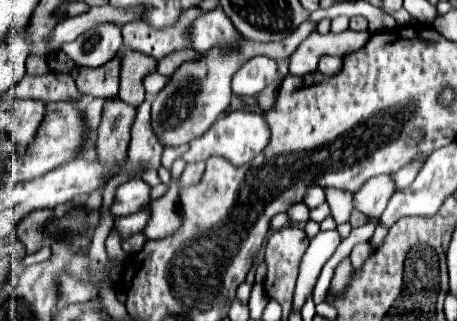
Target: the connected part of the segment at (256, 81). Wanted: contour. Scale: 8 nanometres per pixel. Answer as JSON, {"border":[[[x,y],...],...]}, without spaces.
{"border":[[[253,56],[235,72],[231,88],[237,96],[255,96],[277,78],[279,72],[277,72],[277,62],[273,58]]]}

